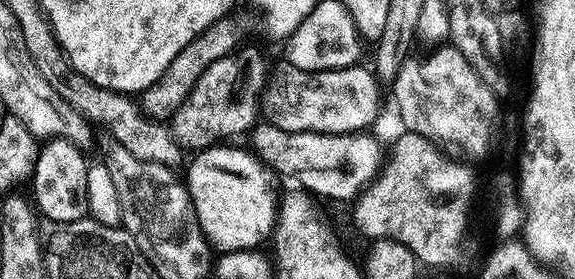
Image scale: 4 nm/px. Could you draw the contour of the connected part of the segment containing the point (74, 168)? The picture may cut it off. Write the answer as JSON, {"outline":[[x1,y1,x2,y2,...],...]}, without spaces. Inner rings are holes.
{"outline":[[53,138,40,145,31,177,31,185,33,184,31,200,35,205,36,211,46,221,75,222,76,220,86,219,89,216,89,207,87,206,87,170,89,169,90,161,88,159,85,160,85,156,86,153,82,149,75,147,69,140]]}

